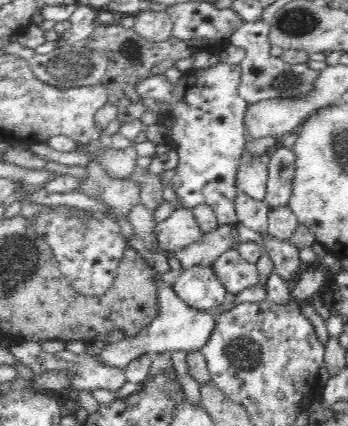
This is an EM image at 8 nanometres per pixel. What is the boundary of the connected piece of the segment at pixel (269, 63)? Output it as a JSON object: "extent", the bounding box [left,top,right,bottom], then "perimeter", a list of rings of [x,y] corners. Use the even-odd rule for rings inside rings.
{"extent":[228,17,320,105],"perimeter":[[[262,17],[256,21],[245,21],[228,39],[228,43],[245,49],[244,59],[240,63],[239,96],[244,98],[248,105],[261,101],[305,98],[314,89],[315,81],[320,77],[320,71],[312,70],[308,64],[292,65],[282,59],[274,59],[270,51],[272,45],[269,42],[269,25]]]}

